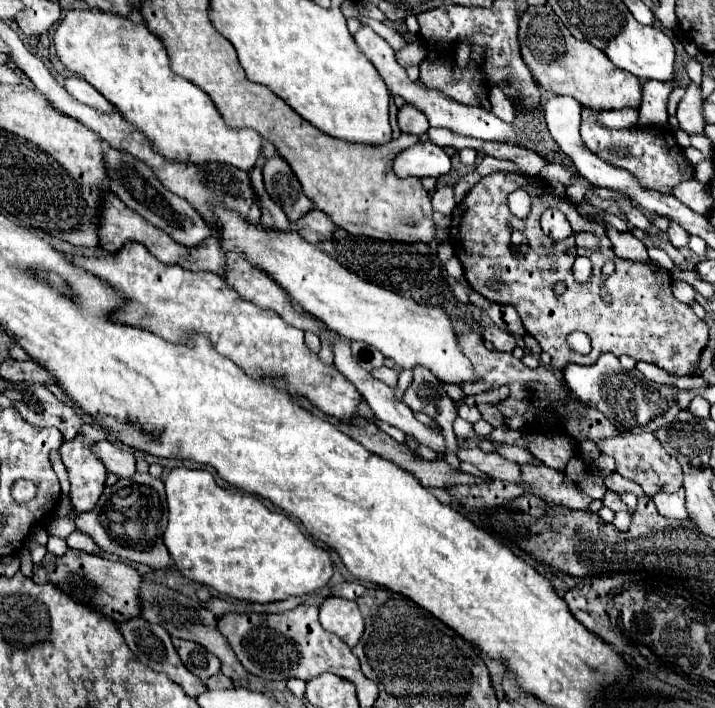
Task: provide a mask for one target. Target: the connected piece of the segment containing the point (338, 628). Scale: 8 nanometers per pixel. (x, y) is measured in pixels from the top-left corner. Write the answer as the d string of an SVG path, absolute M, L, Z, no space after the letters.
M338 596L326 598L320 604L320 624L324 630L342 638L350 648L356 646L360 634L364 632L364 620L360 618L356 602Z

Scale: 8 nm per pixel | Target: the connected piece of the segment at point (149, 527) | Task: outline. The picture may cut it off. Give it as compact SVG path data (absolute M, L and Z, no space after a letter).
M136 472L132 478L120 478L114 486L106 486L96 508L78 514L76 530L92 536L110 556L146 562L152 568L166 568L170 552L162 542L166 530L166 494L162 478Z

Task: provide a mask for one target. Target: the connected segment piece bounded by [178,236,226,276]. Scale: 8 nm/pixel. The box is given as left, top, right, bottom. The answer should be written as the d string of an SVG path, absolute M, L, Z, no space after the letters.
M208 236L200 246L190 248L188 258L182 258L178 264L188 270L204 270L204 272L212 272L220 276L226 272L224 260L226 260L224 248L214 236L212 238Z

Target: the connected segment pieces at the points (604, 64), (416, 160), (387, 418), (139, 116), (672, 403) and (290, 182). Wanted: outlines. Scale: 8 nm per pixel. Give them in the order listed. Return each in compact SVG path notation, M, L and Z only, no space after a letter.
M530 6L520 16L520 50L526 66L532 70L536 82L548 92L560 96L572 96L582 106L596 112L600 110L620 110L638 108L642 100L642 84L634 74L616 68L610 58L592 48L588 42L576 40L570 30L556 18L554 10L544 6Z
M416 142L414 146L402 150L400 156L394 158L392 170L400 178L440 178L450 172L450 156L444 152L444 148L432 142Z
M332 334L332 336L330 336L330 342L332 342L332 352L334 352L334 364L336 364L336 368L340 370L340 374L344 374L344 378L348 378L348 380L356 386L356 390L358 390L358 392L360 392L360 396L370 404L370 408L374 410L374 414L376 414L376 418L378 418L378 420L388 422L388 424L392 424L392 426L400 428L404 434L414 436L420 444L424 444L424 446L432 448L432 450L434 450L434 452L438 452L438 454L444 454L444 450L446 450L444 436L440 436L438 432L434 432L430 426L420 424L420 422L414 418L414 412L412 412L404 402L396 400L396 396L394 396L394 390L392 390L392 388L388 388L388 386L386 386L384 382L380 382L380 380L374 380L374 378L370 376L370 372L368 372L368 370L364 370L358 362L354 362L352 352L350 352L350 340L342 338L340 334Z
M70 10L54 32L54 48L64 68L84 78L106 100L110 100L128 122L132 122L150 138L152 146L162 156L196 164L220 162L240 170L250 170L256 166L262 152L262 136L252 128L236 130L226 126L212 100L200 88L196 88L196 84L180 78L170 70L170 62L166 52L162 50L162 42L154 34L150 34L144 24L134 24L128 18L98 10Z
M600 354L598 362L590 366L568 364L564 368L564 382L570 392L590 408L600 410L618 430L626 432L656 432L660 426L668 426L680 412L676 404L678 388L666 384L654 384L646 380L636 368L624 370L614 354Z
M274 156L264 164L264 186L270 198L284 210L290 222L296 222L308 210L312 210L310 198L304 196L302 186L284 158Z

